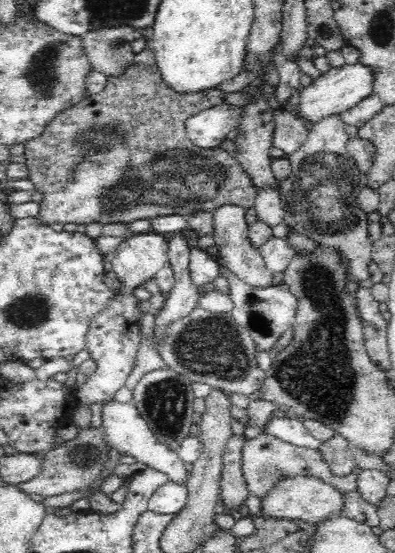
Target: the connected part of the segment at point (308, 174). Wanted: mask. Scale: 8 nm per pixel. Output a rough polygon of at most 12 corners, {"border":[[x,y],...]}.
{"border":[[340,115],[288,155],[283,222],[339,249],[356,281],[372,239],[351,215],[360,172]]}

